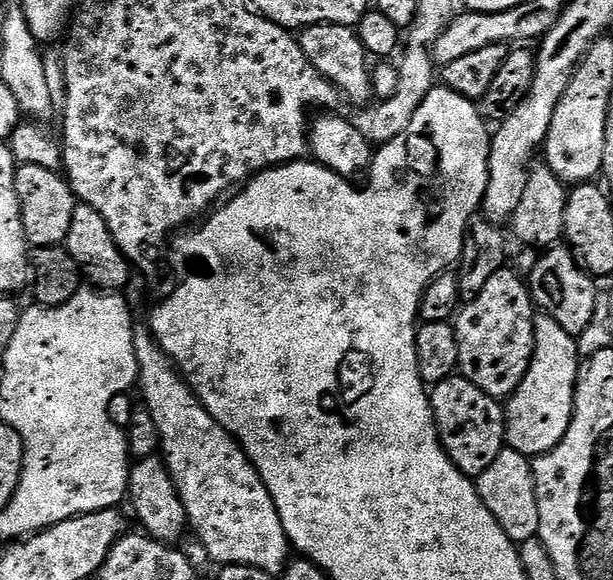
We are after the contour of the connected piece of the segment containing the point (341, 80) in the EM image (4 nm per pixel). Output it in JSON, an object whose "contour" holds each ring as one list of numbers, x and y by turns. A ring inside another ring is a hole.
{"contour":[[321,23,301,28,296,38,300,49,304,49,304,57,308,57,311,65,334,86,343,100,347,99,348,102,355,103,355,108,362,109,374,99,370,80,372,63,354,27]]}

